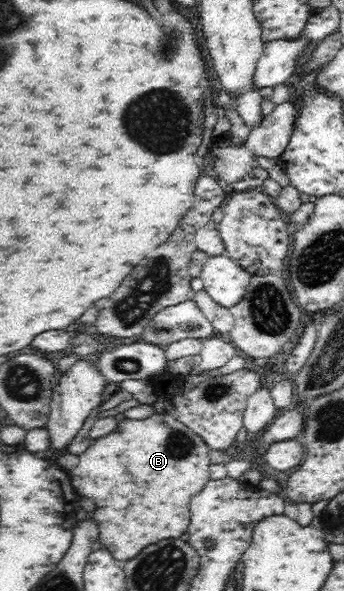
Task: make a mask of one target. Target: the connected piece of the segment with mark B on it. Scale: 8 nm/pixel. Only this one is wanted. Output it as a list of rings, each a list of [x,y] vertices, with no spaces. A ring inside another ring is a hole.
[[[154,413],[149,418],[144,420],[124,419],[117,423],[117,428],[104,436],[98,438],[96,441],[92,441],[88,449],[79,456],[79,462],[74,469],[66,471],[70,475],[70,483],[74,487],[74,490],[82,496],[90,496],[92,494],[92,500],[96,502],[96,510],[94,510],[94,520],[98,522],[98,528],[100,528],[100,542],[104,544],[104,548],[108,548],[112,552],[112,556],[116,560],[132,560],[136,554],[140,554],[140,550],[144,550],[144,546],[150,546],[152,542],[158,542],[158,540],[164,540],[164,538],[180,538],[186,530],[188,530],[188,520],[190,520],[190,500],[194,494],[198,494],[202,488],[206,486],[206,483],[211,479],[210,468],[210,447],[202,438],[188,427],[184,426],[182,422],[172,413]]]

